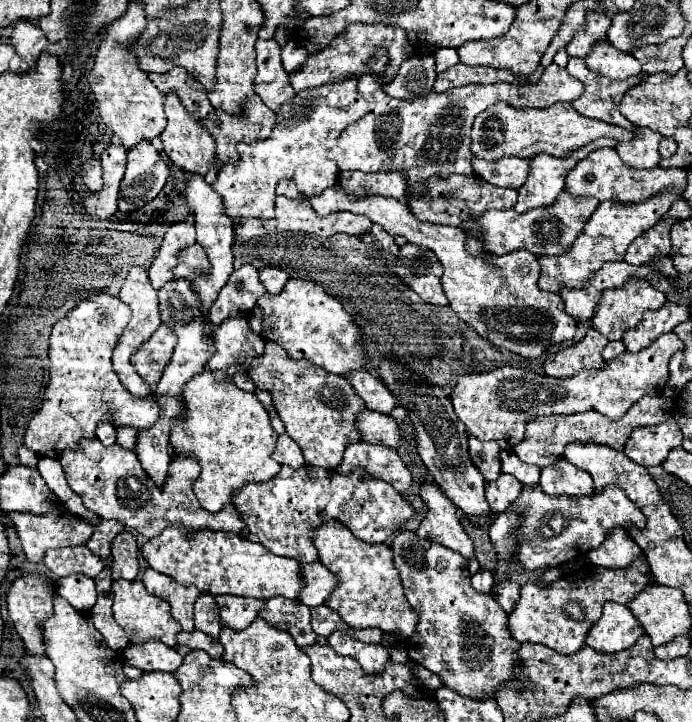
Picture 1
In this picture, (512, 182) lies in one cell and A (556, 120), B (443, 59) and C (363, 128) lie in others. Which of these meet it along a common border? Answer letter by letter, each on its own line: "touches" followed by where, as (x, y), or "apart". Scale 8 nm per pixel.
A: touches (501, 158)
B: apart
C: touches (472, 166)

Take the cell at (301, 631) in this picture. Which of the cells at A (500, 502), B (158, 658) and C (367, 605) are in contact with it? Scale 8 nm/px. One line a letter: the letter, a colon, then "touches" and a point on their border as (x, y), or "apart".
A: apart
B: apart
C: apart

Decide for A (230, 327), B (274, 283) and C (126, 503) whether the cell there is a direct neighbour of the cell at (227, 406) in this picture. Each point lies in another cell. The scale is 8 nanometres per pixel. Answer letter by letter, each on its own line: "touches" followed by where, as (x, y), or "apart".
A: touches (220, 370)
B: apart
C: touches (195, 480)

